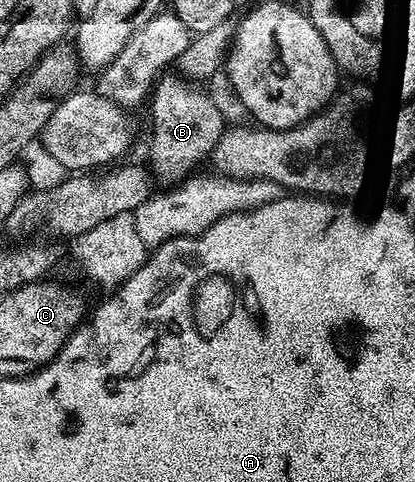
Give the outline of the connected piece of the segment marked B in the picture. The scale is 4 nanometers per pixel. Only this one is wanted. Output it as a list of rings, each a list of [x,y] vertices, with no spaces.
[[[164,73],[155,82],[149,95],[151,104],[151,162],[156,175],[164,174],[171,180],[183,180],[195,164],[210,155],[227,128],[226,119],[211,100],[206,87],[196,79],[187,79],[182,73]]]

